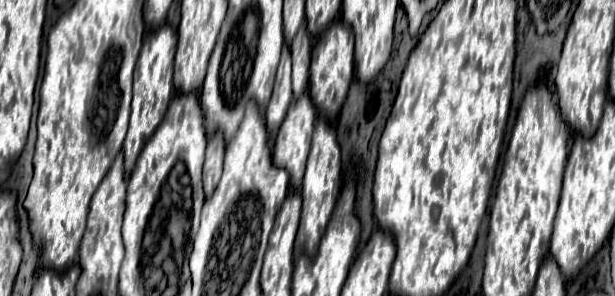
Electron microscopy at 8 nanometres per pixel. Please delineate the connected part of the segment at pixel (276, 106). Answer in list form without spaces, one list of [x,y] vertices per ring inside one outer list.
[[[283,45],[281,51],[281,61],[277,67],[277,77],[275,77],[275,85],[273,85],[273,95],[271,101],[267,105],[265,111],[265,119],[267,119],[267,129],[269,129],[269,141],[273,143],[279,125],[285,119],[285,113],[289,109],[289,103],[293,99],[291,93],[291,57],[289,57],[289,47]]]

